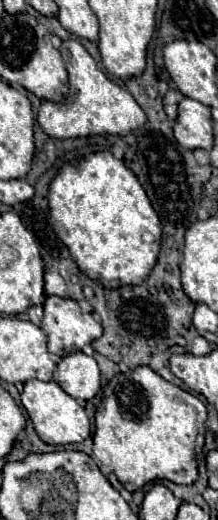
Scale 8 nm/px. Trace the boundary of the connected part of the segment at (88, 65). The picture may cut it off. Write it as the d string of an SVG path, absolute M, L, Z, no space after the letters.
M64 40L60 46L60 54L64 58L66 70L70 74L70 92L66 96L64 102L56 104L56 102L48 102L44 100L40 110L38 110L38 124L40 128L54 138L78 138L78 136L90 136L90 134L114 134L114 136L122 136L128 134L134 128L140 128L146 122L146 114L144 110L136 104L136 100L132 98L130 92L126 92L124 88L120 88L116 82L112 82L94 62L94 58L88 54L88 50L78 42L78 40Z

